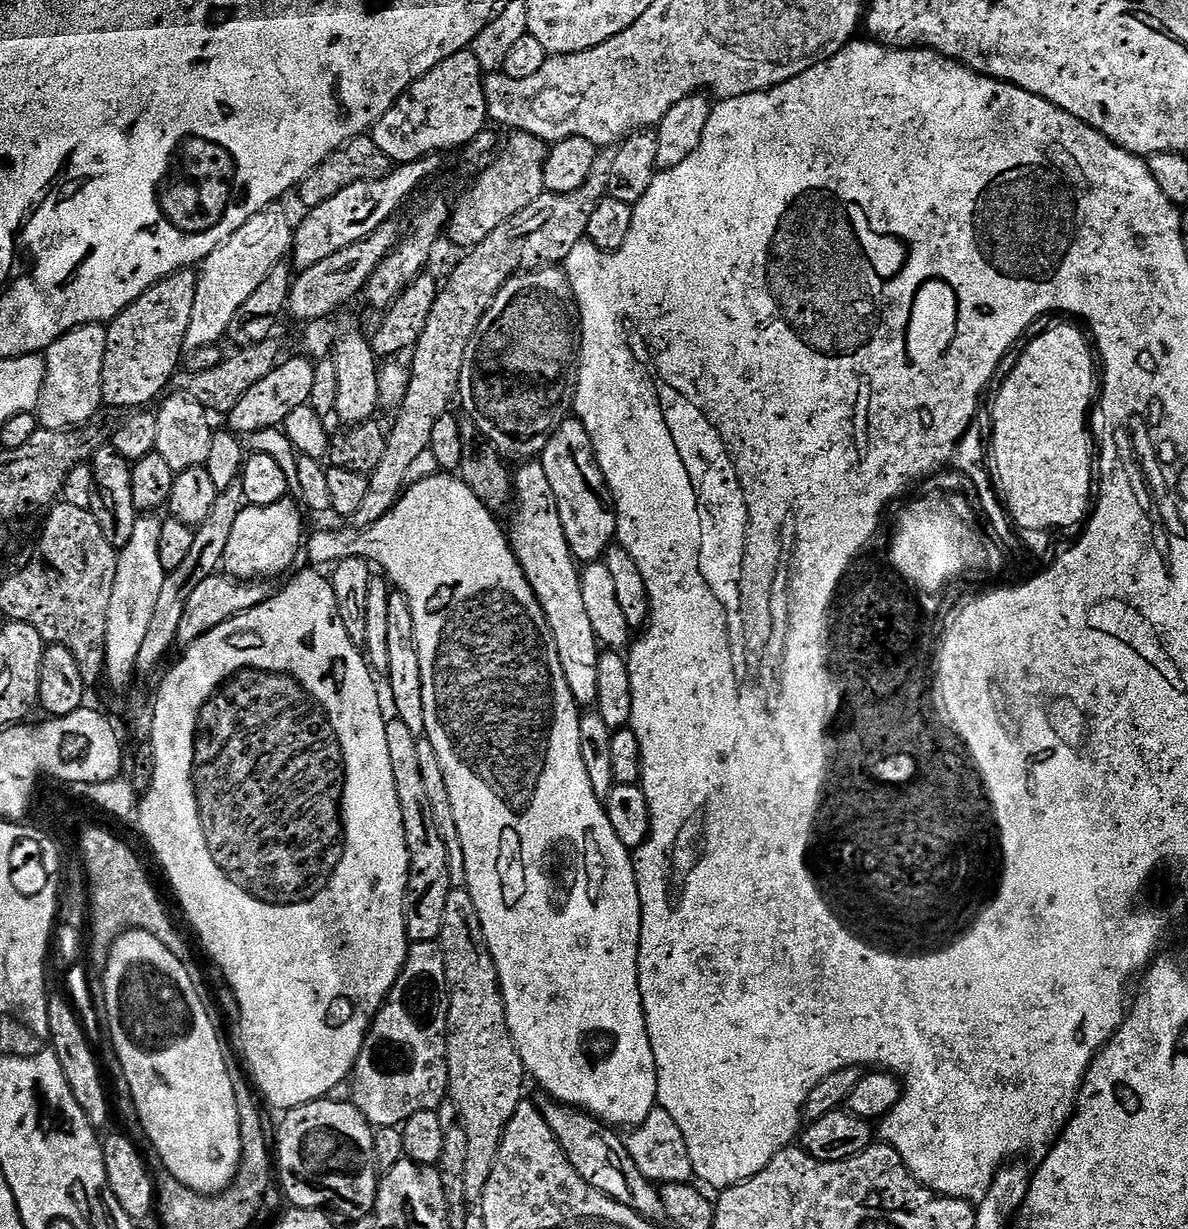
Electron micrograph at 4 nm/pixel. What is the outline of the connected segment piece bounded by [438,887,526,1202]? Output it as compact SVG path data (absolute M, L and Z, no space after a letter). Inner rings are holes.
M467 887L453 888L450 898L446 898L446 918L438 941L444 951L446 962L446 989L449 994L448 1010L448 1090L450 1098L458 1106L462 1122L466 1126L466 1196L467 1201L478 1202L484 1196L486 1182L490 1182L490 1170L498 1158L502 1138L510 1118L518 1110L521 1100L525 1099L524 1063L516 1049L514 1038L506 1022L504 995L500 989L500 979L494 958L484 940L484 931L474 898L470 898Z

